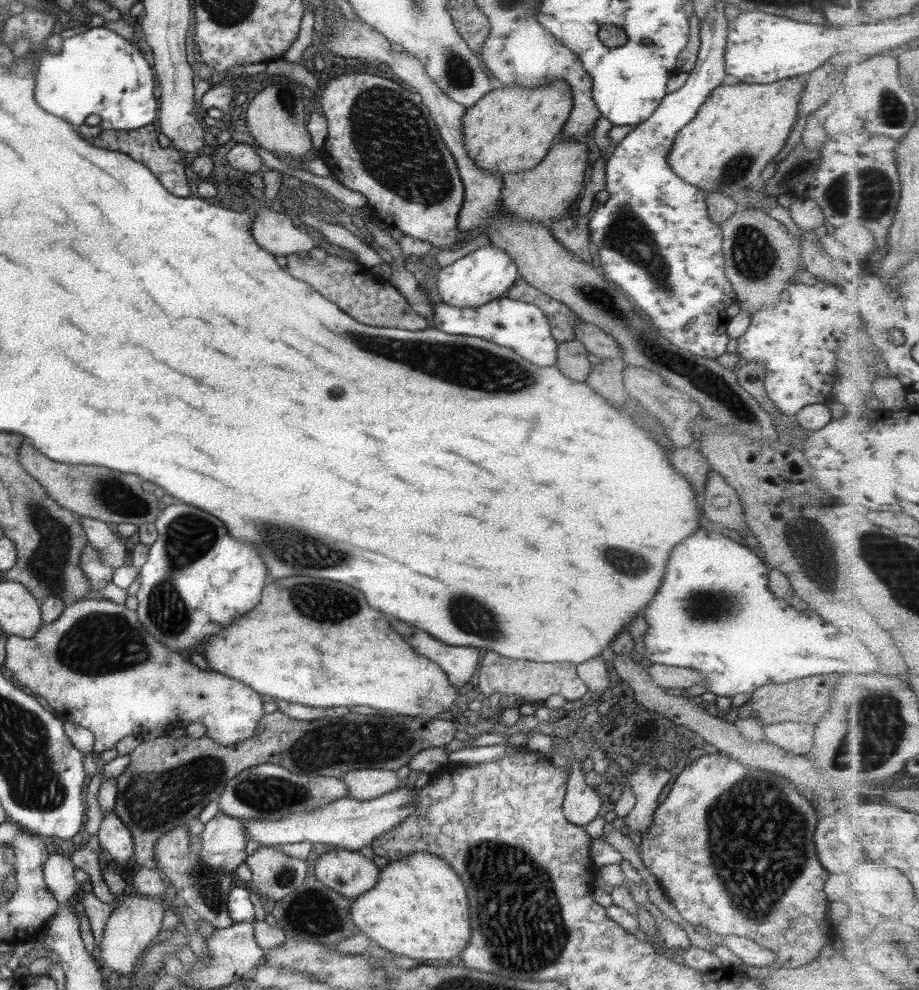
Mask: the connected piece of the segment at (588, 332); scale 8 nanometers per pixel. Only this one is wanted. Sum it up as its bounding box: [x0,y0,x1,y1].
[575,321,620,358]

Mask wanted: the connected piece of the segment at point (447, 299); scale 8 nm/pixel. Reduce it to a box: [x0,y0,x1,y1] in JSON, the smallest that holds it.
[434,244,517,308]

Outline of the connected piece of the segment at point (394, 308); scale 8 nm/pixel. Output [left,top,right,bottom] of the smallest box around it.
[285,254,427,331]

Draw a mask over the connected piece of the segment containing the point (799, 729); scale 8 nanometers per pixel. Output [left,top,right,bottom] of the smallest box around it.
[763,722,814,756]

